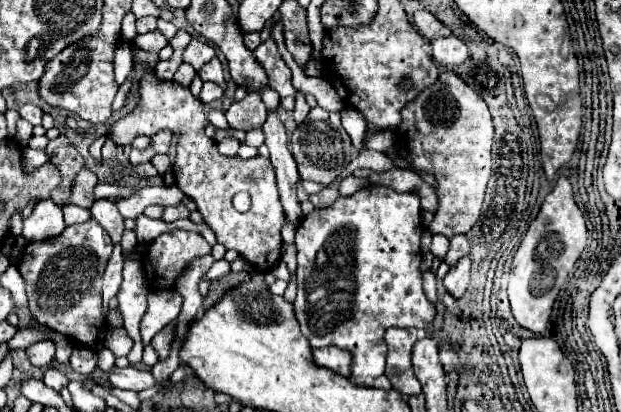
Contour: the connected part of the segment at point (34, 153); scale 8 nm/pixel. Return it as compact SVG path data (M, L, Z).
M23 146L21 152L23 152L23 168L25 168L27 172L43 166L43 164L49 160L43 150L33 150L33 148L29 148L29 146Z

